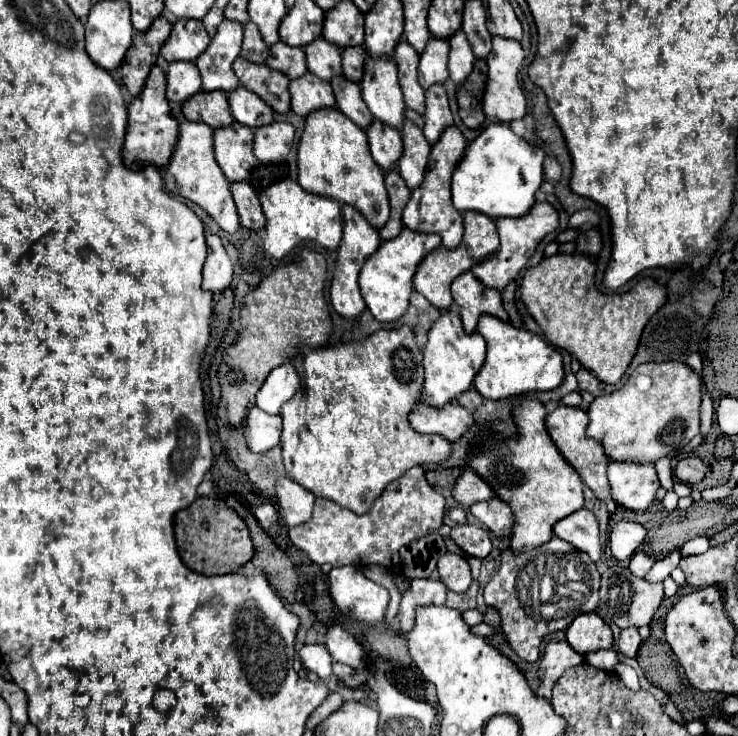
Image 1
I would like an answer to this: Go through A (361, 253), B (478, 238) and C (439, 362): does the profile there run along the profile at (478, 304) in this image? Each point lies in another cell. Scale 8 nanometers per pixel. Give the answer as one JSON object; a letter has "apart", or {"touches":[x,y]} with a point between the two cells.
{"A":"apart","B":{"touches":[452,283]},"C":{"touches":[463,326]}}

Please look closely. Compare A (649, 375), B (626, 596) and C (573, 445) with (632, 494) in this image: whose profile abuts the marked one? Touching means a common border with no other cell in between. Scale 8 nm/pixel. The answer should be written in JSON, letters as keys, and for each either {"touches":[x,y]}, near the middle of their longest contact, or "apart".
{"A":{"touches":[631,460]},"B":"apart","C":{"touches":[609,484]}}

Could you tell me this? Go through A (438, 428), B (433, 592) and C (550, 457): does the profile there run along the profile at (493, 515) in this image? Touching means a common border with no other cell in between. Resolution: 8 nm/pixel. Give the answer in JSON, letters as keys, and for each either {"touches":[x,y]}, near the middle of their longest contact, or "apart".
{"A":"apart","B":"apart","C":{"touches":[512,513]}}

